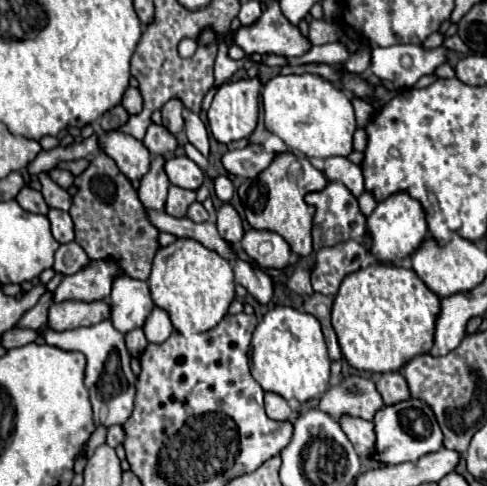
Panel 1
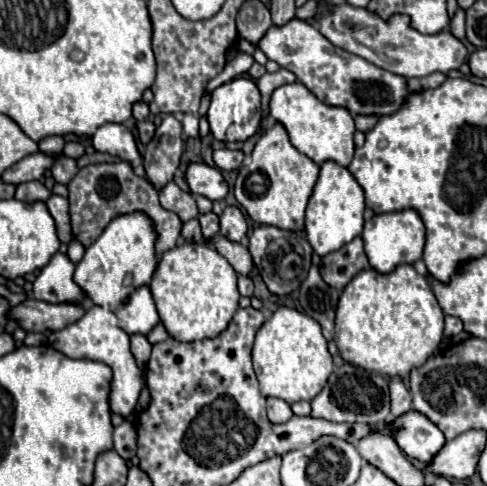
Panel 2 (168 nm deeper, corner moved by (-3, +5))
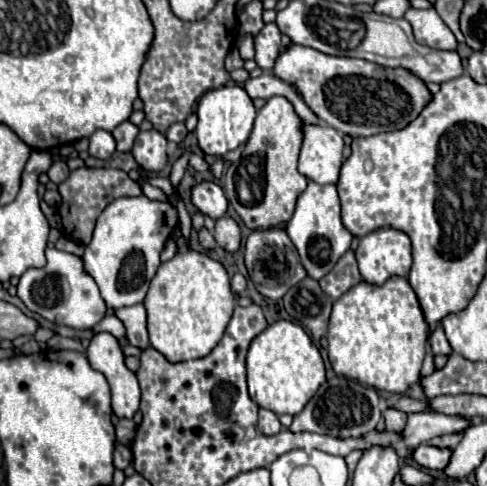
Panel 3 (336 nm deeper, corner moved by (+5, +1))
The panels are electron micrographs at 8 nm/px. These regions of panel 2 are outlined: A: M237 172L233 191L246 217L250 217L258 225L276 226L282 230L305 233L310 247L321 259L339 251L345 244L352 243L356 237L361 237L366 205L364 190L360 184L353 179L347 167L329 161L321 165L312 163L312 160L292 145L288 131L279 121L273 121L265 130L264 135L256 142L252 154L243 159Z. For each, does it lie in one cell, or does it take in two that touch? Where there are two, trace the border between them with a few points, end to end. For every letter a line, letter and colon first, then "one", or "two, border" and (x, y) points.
A: two, border (319, 165), (317, 179), (304, 208), (303, 231)

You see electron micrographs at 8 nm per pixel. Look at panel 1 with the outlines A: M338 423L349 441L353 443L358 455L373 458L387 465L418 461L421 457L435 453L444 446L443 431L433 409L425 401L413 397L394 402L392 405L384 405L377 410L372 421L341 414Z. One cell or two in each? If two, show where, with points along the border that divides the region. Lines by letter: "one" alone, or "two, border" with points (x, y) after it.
A: two, border (372, 421), (375, 436), (372, 457)

